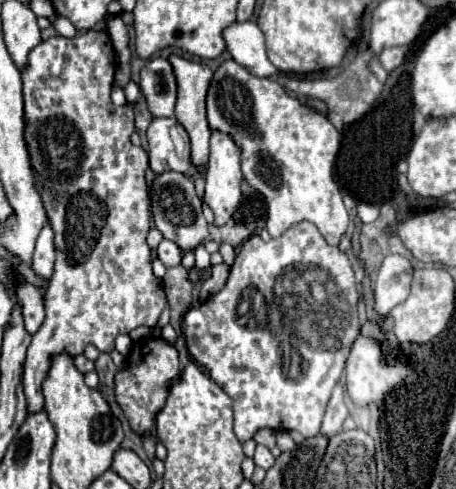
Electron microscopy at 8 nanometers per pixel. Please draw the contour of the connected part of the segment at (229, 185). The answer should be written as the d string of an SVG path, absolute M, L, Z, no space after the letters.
M219 130L211 132L211 152L207 164L207 186L205 186L205 200L215 212L215 226L223 226L239 206L241 200L241 148L233 142L231 134L221 134Z

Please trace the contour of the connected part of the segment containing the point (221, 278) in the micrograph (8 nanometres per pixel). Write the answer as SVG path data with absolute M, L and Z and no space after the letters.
M219 264L219 266L211 266L211 276L203 282L199 298L201 302L205 302L207 298L211 298L213 294L217 294L217 290L221 290L221 286L225 286L229 276L229 266L227 264Z

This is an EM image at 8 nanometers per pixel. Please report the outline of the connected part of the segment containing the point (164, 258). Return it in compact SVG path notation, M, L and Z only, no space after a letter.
M161 240L161 244L157 246L157 256L159 256L159 260L161 260L167 268L181 264L181 250L179 250L179 246L177 246L175 242L171 242L171 240Z

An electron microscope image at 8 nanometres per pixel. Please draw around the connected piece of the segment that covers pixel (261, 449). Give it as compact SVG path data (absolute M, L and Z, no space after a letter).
M257 446L257 450L255 450L255 456L253 456L253 460L255 460L255 464L257 466L261 466L261 468L271 468L273 466L273 462L275 462L275 458L273 458L273 454L265 448L265 446Z

